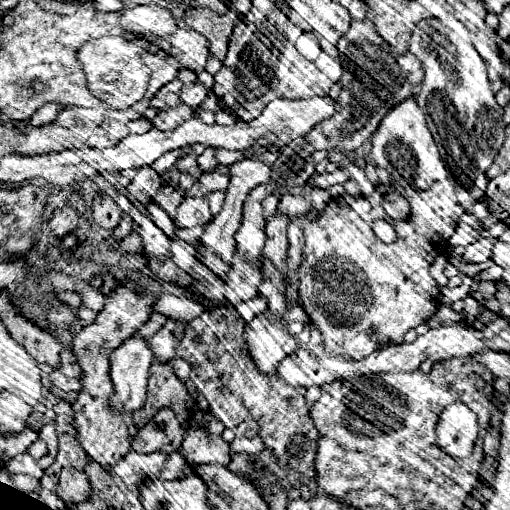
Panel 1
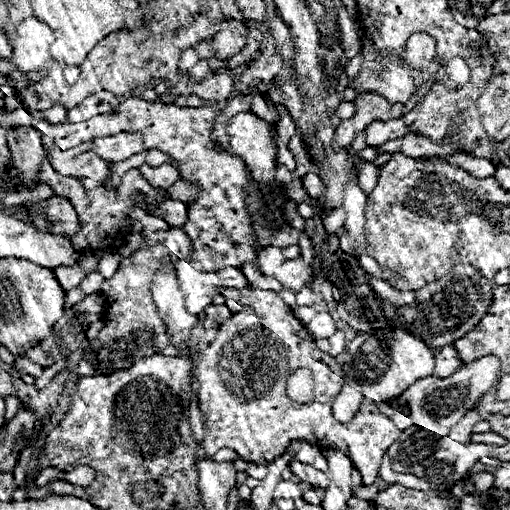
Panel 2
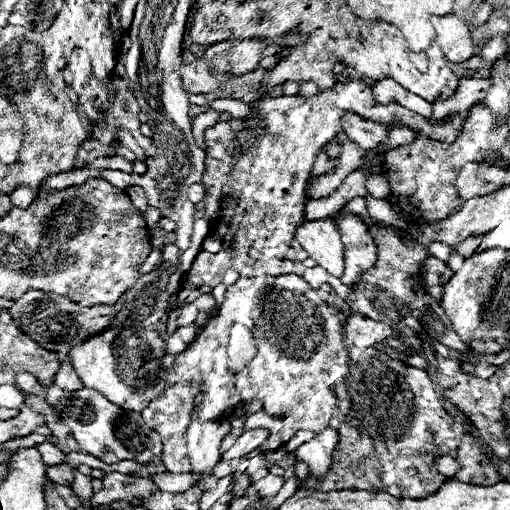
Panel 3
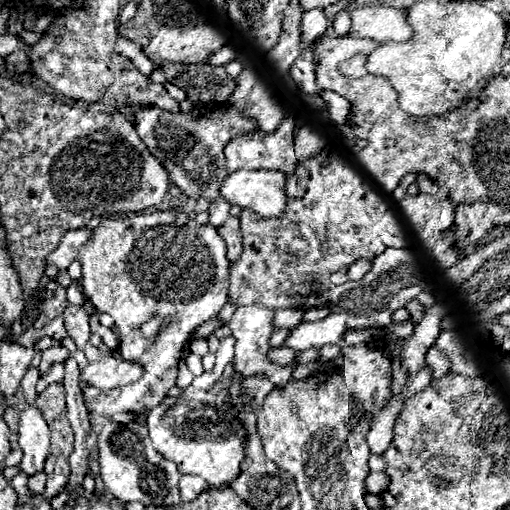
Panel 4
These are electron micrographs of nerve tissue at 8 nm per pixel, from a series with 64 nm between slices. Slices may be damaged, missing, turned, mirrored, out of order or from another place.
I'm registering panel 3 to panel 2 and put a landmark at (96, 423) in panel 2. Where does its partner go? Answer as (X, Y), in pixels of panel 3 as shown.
(426, 413)

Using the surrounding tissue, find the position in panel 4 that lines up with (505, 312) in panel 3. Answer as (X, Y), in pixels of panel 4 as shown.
(174, 0)

